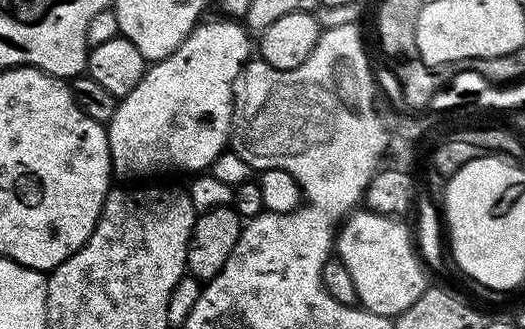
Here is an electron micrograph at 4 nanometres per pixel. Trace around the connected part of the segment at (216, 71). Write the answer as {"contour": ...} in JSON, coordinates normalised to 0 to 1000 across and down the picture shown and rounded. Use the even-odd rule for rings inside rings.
{"contour":[[[415,55],[417,61],[394,61],[371,76],[371,85],[345,128],[345,140],[330,164],[322,164],[312,182],[297,182],[280,210],[280,222],[246,274],[242,292],[227,304],[223,334],[215,347],[210,377],[202,380],[208,419],[208,456],[211,459],[211,505],[221,538],[227,535],[280,535],[286,523],[318,523],[324,511],[343,511],[349,523],[379,523],[400,514],[400,505],[415,474],[434,447],[444,413],[444,368],[448,365],[448,246],[455,240],[470,185],[482,170],[482,122],[469,82],[448,55]]]}

